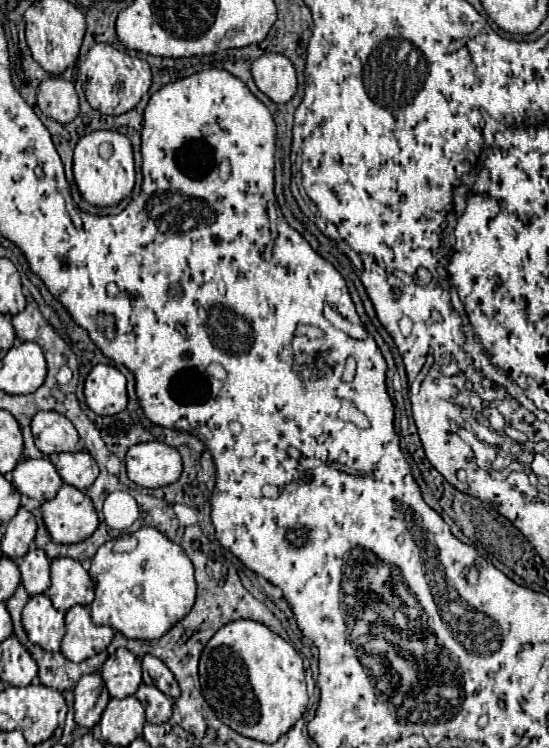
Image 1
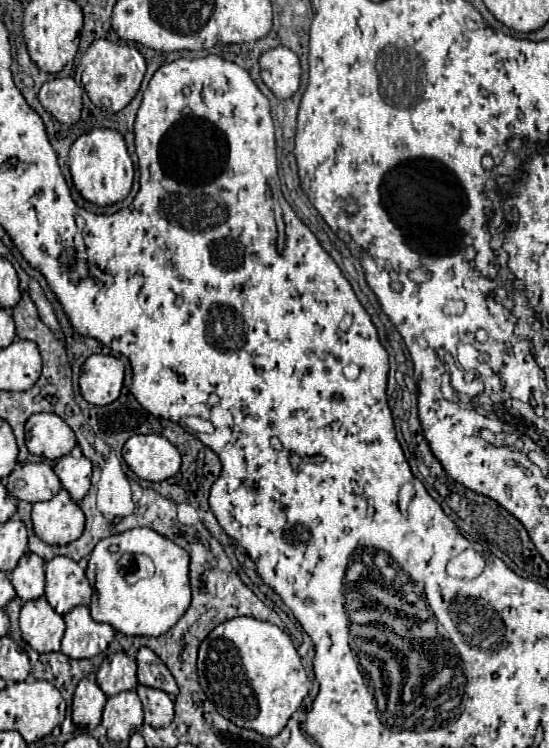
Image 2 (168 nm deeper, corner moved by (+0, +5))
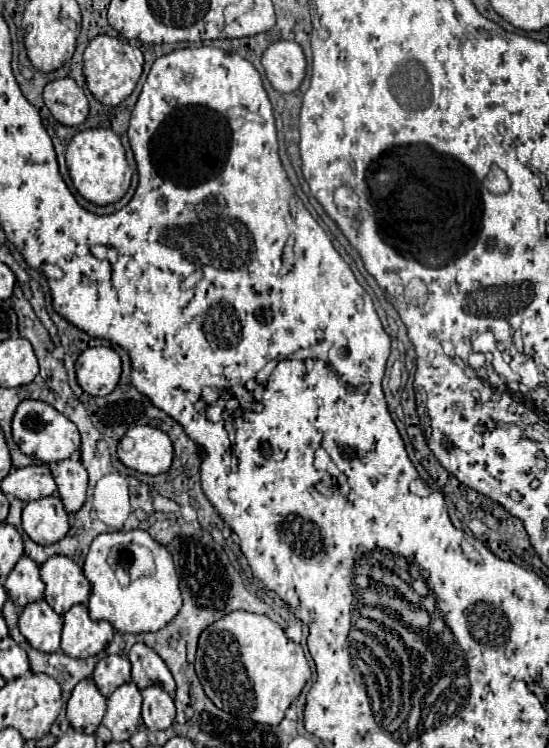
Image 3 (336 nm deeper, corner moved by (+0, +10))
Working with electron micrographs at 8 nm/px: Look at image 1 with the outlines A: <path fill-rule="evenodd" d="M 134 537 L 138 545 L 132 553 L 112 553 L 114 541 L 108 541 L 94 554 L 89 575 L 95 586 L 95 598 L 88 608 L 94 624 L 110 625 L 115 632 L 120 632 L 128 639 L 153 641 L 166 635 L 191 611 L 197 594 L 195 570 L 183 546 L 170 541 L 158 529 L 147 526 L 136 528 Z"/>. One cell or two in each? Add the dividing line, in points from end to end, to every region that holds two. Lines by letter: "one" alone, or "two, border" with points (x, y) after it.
A: one

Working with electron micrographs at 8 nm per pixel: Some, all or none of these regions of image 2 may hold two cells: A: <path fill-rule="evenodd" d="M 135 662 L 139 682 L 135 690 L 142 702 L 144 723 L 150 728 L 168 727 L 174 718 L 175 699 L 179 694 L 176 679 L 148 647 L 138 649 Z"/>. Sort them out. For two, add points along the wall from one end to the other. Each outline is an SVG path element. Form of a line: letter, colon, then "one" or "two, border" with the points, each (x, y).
A: two, border (138, 683), (161, 689), (174, 701)

